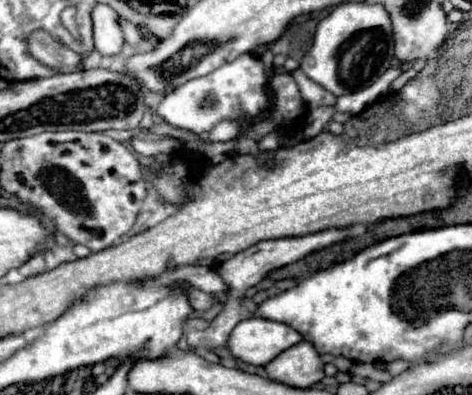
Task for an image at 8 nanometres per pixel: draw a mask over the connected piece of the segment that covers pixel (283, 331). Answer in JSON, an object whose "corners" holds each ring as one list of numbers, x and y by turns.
{"corners":[[265,318,241,320,229,334,229,352,247,364,265,366,283,350,299,344,303,338,291,326,271,322]]}

